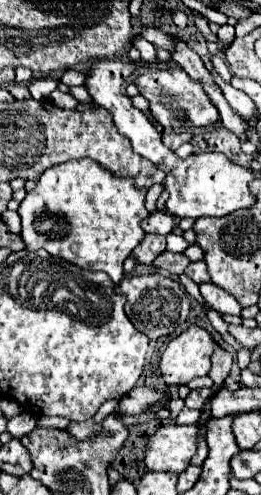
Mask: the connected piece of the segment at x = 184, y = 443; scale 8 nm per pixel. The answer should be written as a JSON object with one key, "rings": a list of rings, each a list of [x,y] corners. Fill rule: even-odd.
{"rings":[[[167,424],[147,438],[143,464],[149,472],[181,474],[195,454],[197,426]]]}

